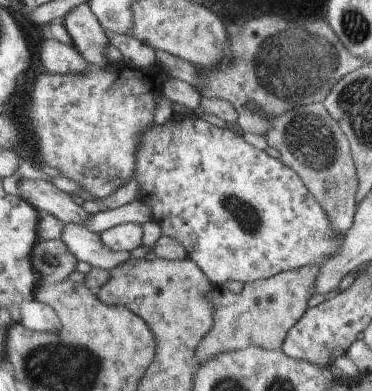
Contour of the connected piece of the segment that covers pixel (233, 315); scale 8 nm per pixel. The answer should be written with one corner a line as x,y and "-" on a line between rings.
315,264
281,272
267,279
247,281
243,283
243,291
238,294
228,292
223,287
211,291
209,299
216,305
214,326
198,347
200,363
207,364
221,354
244,350
251,346
261,346
266,350
281,350
290,329
307,311
305,306
314,293
322,267
321,264

